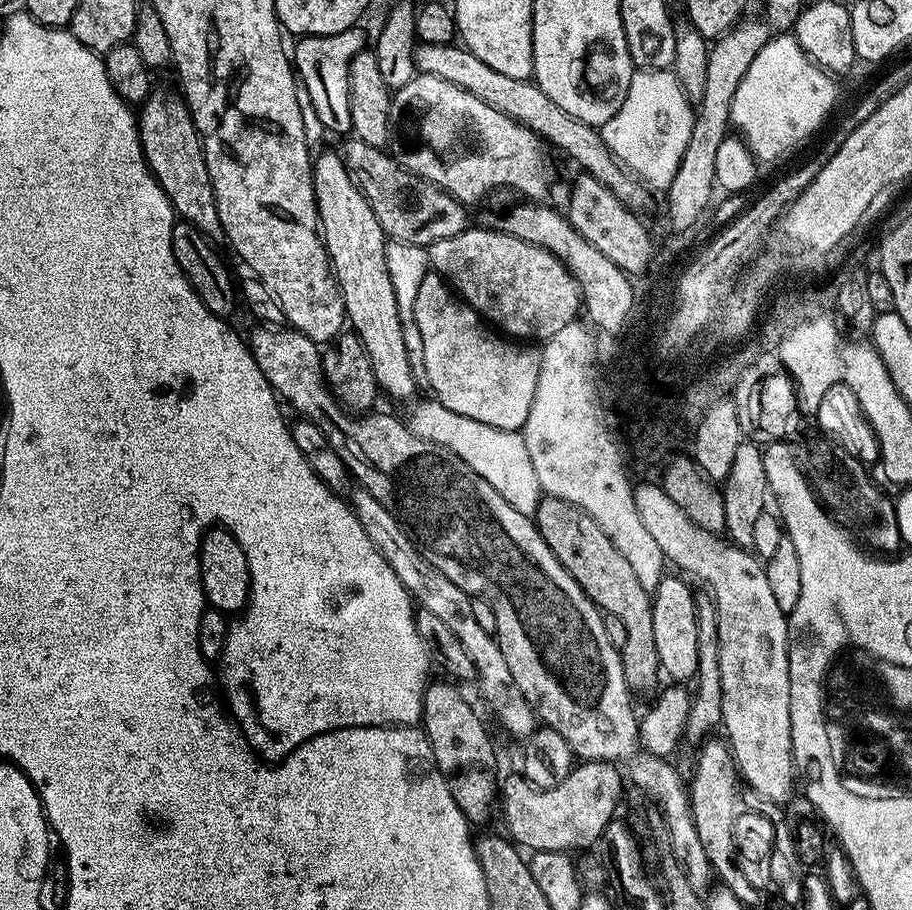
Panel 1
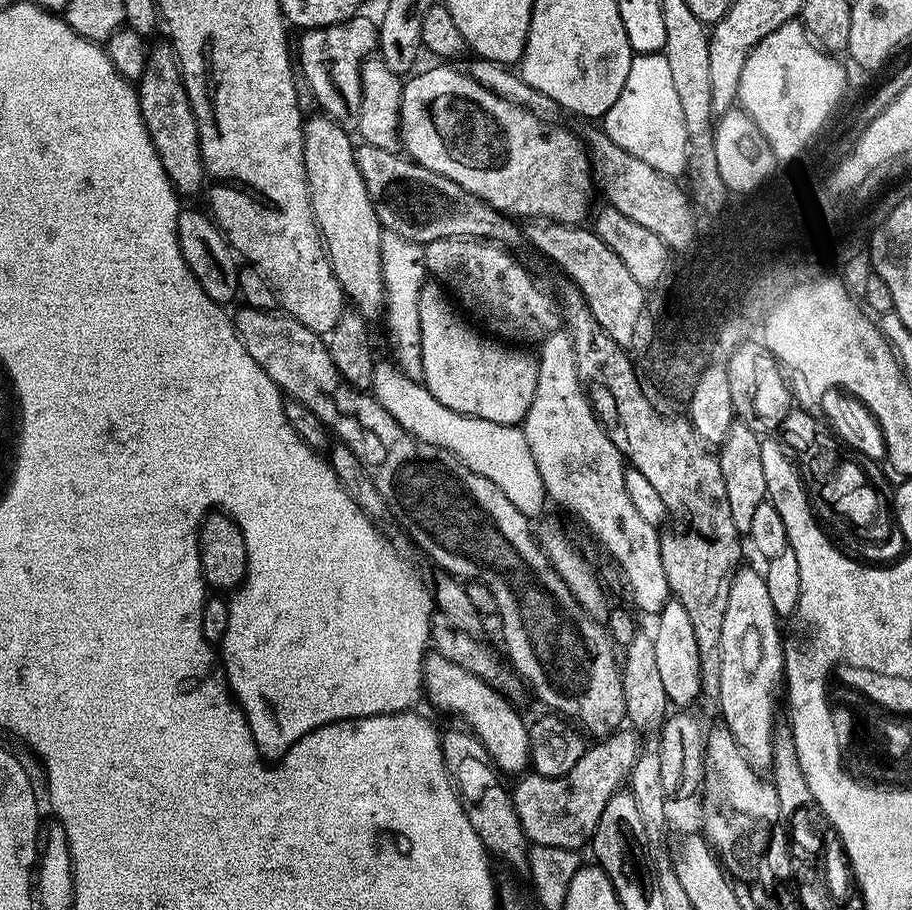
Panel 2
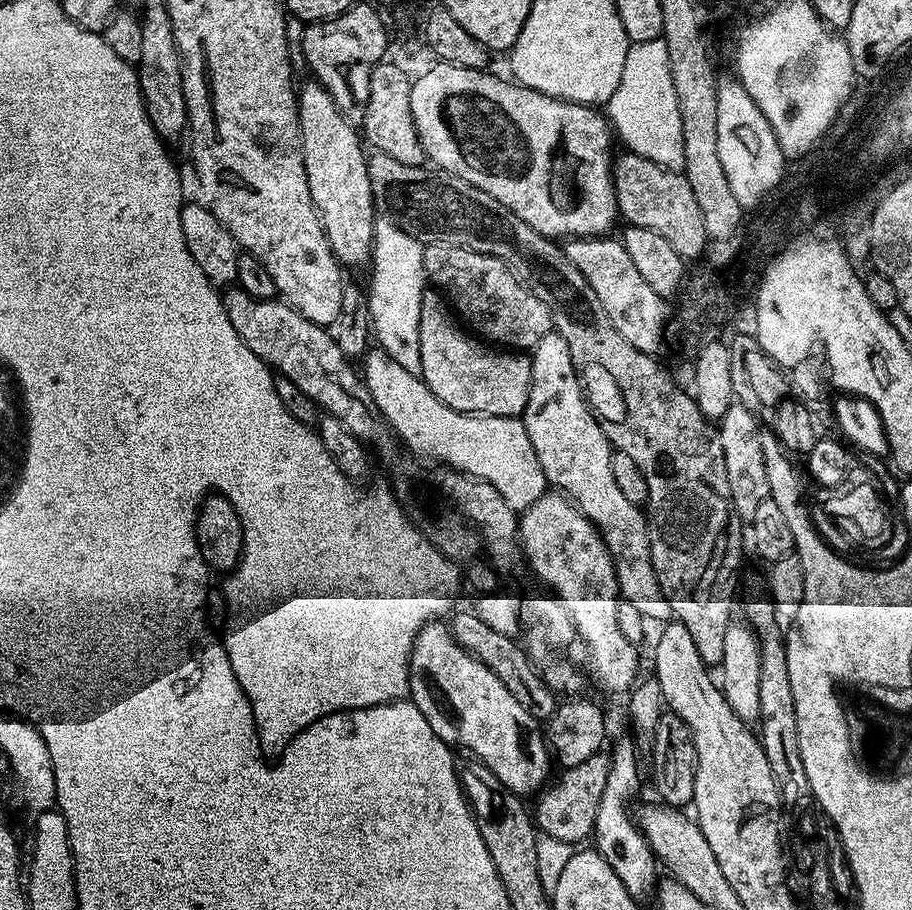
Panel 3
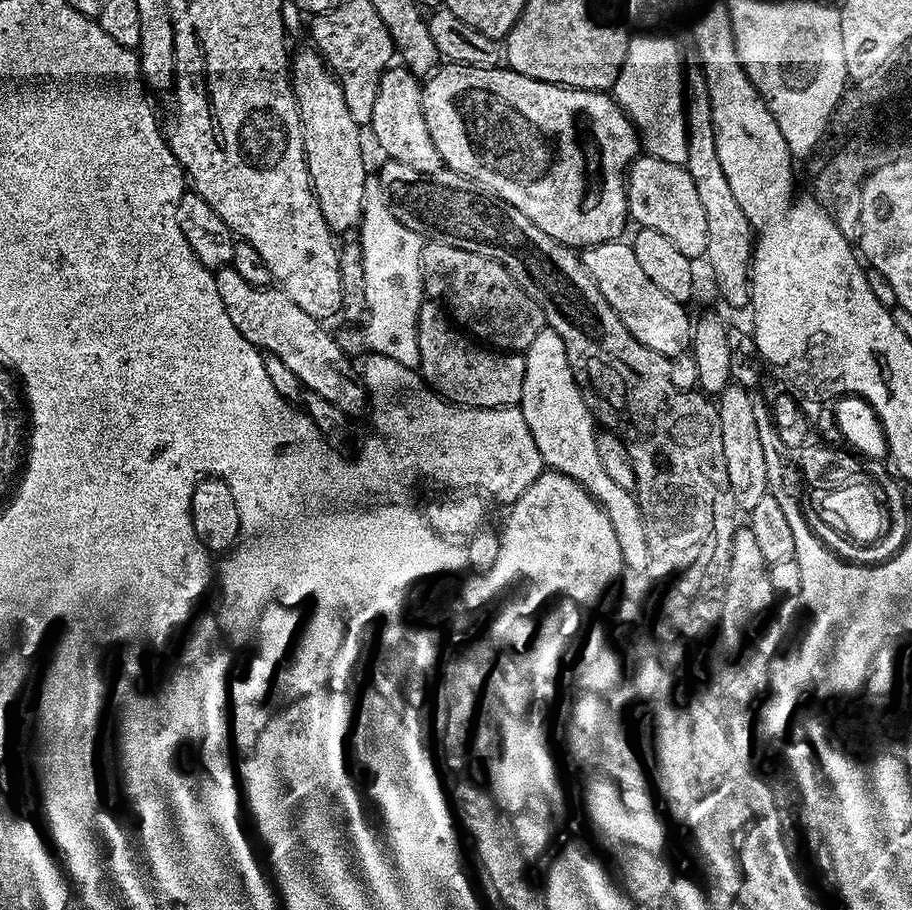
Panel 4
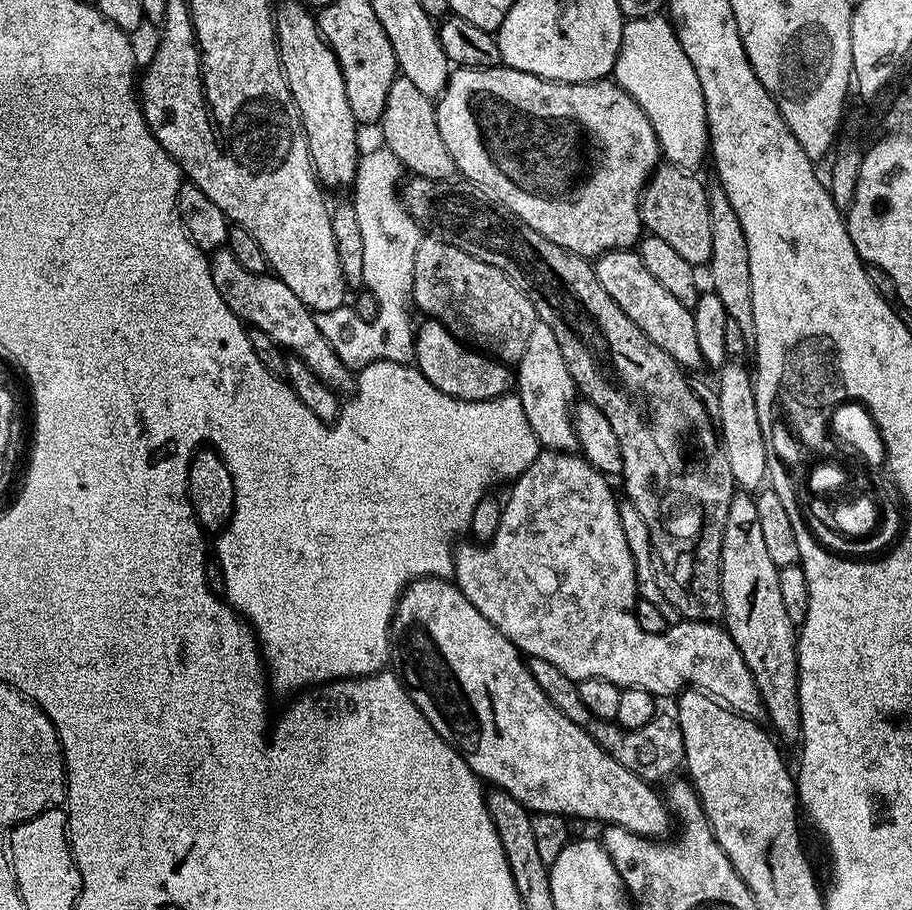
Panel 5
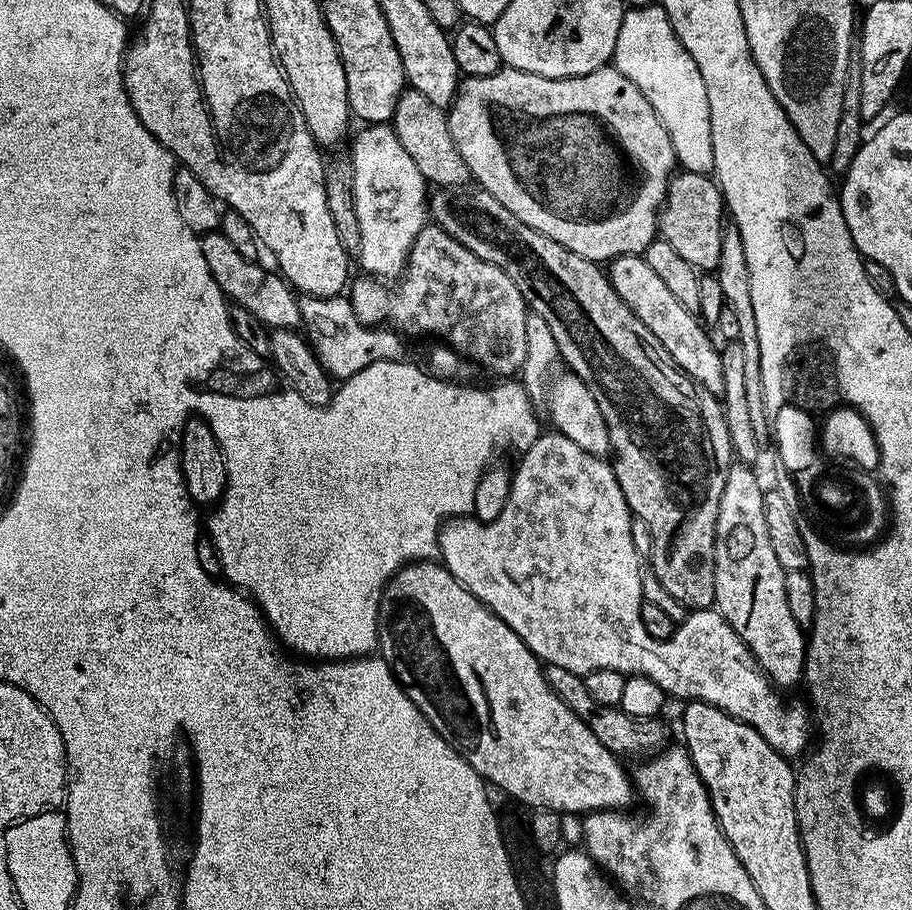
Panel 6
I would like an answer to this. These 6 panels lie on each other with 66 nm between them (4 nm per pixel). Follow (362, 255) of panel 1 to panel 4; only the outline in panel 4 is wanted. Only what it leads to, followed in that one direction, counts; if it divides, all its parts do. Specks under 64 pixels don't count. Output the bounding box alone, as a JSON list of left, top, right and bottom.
[290,46,370,233]

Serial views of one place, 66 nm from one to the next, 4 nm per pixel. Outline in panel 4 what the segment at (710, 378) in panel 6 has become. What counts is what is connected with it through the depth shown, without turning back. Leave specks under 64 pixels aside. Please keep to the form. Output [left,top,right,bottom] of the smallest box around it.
[580,240,693,360]

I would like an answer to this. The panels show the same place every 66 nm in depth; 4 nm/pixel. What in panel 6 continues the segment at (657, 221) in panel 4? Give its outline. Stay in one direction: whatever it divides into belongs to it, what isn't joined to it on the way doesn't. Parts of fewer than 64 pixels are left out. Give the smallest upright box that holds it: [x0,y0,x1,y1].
[658,171,725,273]

